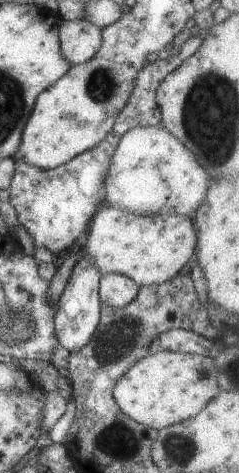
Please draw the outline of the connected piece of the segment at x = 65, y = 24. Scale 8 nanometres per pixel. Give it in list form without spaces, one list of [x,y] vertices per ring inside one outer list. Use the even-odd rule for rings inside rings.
[[[84,18],[61,21],[58,33],[62,57],[72,66],[88,61],[102,43],[101,29]]]

